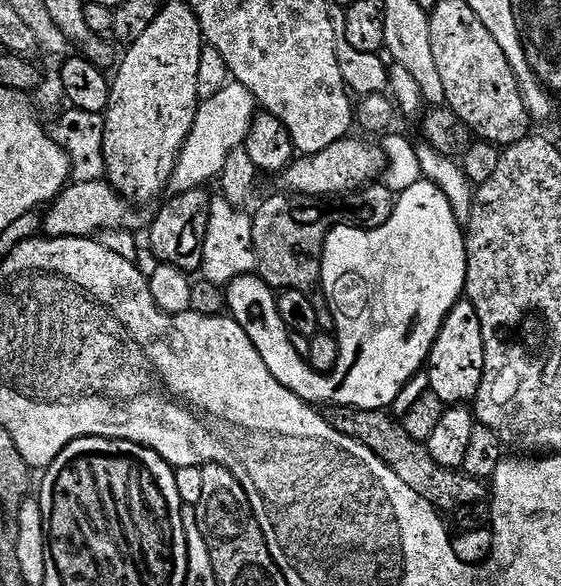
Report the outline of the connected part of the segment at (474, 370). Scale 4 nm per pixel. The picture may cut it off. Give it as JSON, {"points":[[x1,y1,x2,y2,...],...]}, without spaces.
{"points":[[462,299,447,315,433,344,433,350,429,352,429,392,439,395,439,399,447,407,465,405,476,398,484,370,483,327,473,304,468,299]]}

